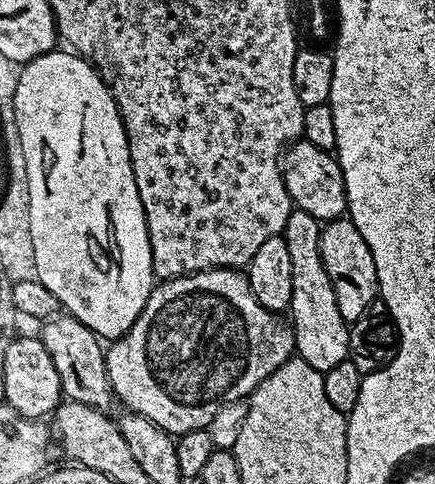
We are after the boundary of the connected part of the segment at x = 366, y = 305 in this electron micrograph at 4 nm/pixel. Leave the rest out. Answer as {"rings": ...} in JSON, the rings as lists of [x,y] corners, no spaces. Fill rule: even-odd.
{"rings":[[[341,218],[327,221],[321,227],[320,253],[322,266],[328,275],[327,287],[334,290],[338,310],[344,321],[351,326],[358,318],[365,316],[373,307],[372,299],[375,301],[378,296],[378,274],[374,270],[370,246],[366,246],[366,238],[358,234],[358,226],[354,226],[352,220]]]}

